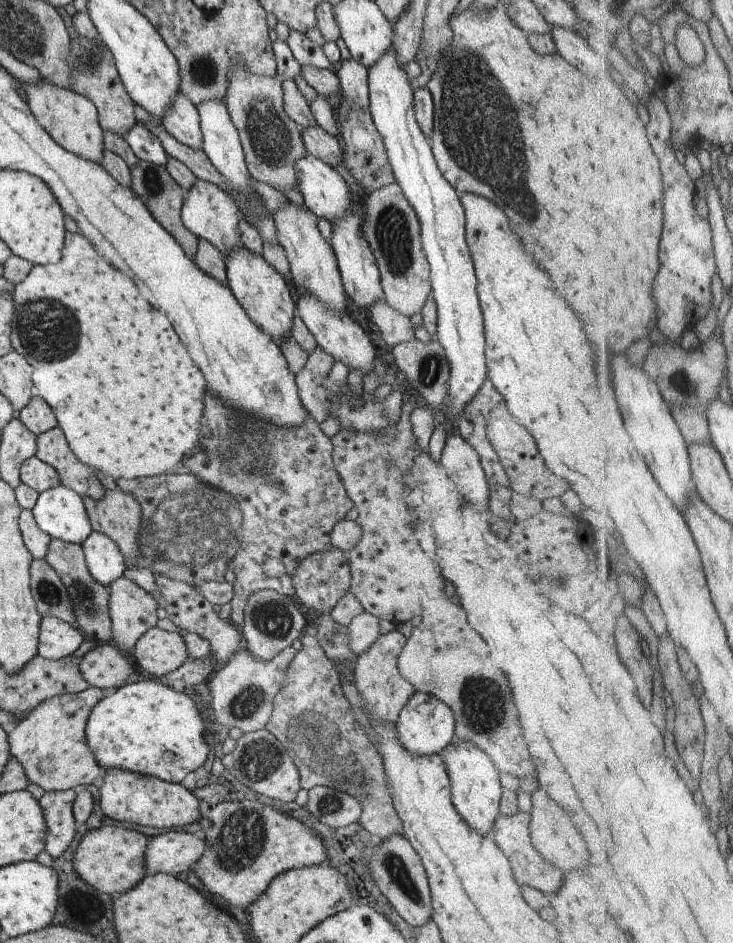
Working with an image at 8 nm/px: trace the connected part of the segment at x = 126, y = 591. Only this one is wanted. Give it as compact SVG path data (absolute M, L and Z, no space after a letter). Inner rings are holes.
M124 575L112 580L109 587L111 588L110 616L112 620L112 640L110 643L116 648L120 648L120 652L129 654L138 639L148 632L148 629L156 627L158 621L158 616L156 616L157 602L150 593Z

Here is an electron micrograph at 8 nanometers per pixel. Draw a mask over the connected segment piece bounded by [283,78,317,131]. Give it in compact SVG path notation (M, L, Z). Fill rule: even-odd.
M284 78L283 80L283 108L300 131L317 126L312 116L311 105L304 98L300 81Z

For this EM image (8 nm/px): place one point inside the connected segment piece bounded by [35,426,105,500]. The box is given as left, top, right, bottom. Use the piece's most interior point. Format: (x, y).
(53, 448)

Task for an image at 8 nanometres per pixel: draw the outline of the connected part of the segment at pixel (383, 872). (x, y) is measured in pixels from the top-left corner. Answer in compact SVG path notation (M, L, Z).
M392 834L373 843L374 852L369 858L374 882L410 926L424 926L426 921L431 920L432 905L429 882L420 856L408 839L400 834Z

